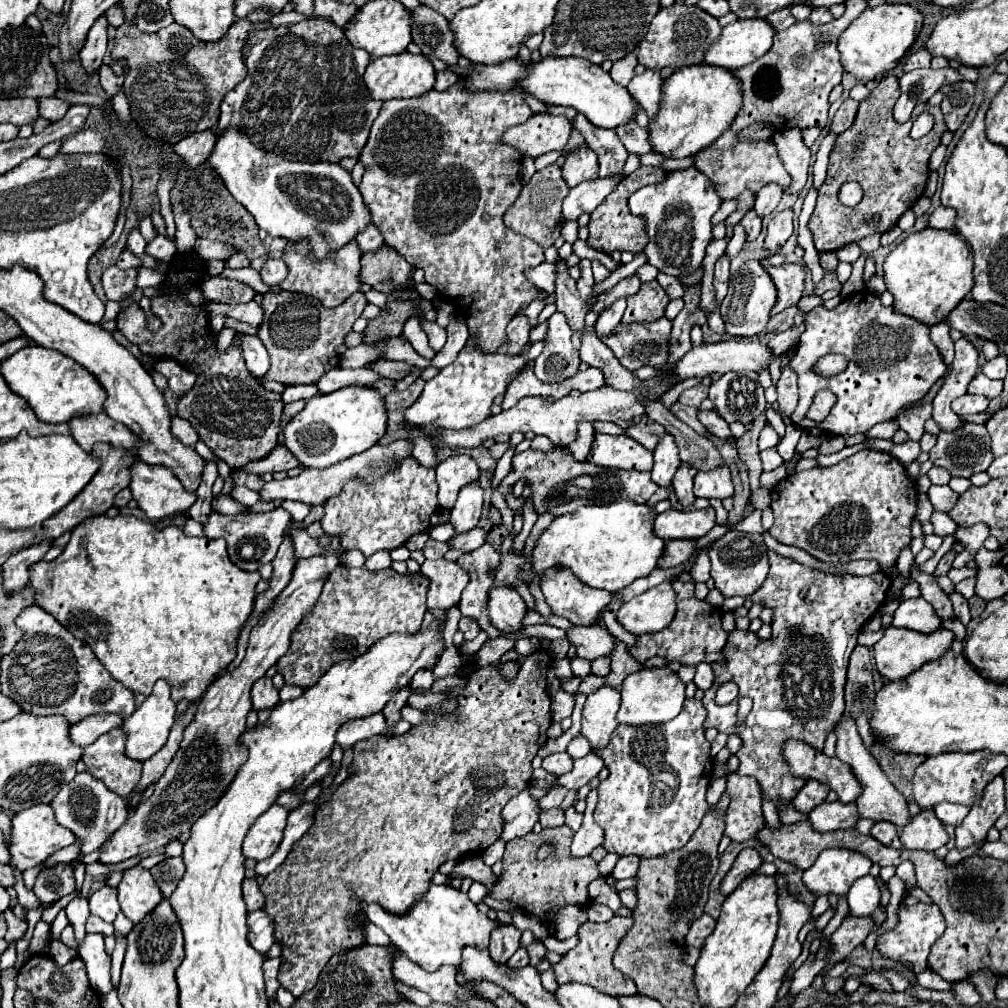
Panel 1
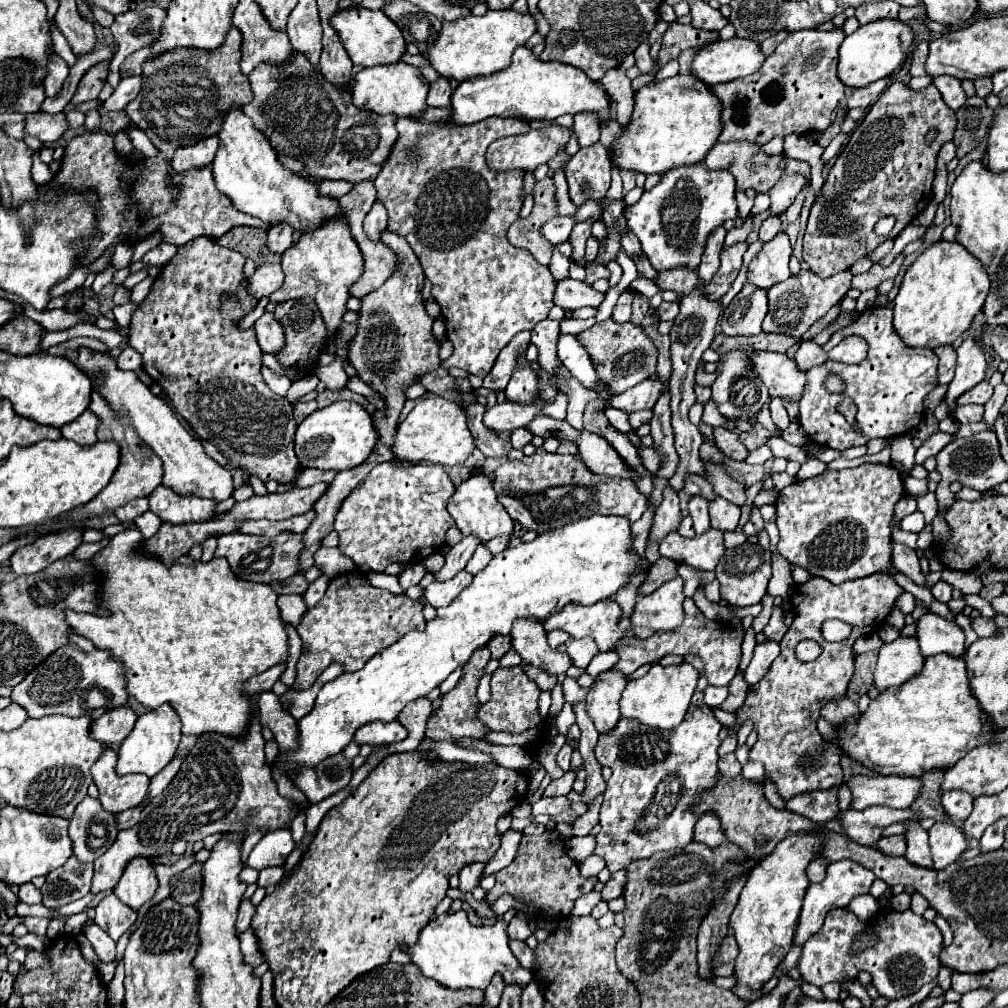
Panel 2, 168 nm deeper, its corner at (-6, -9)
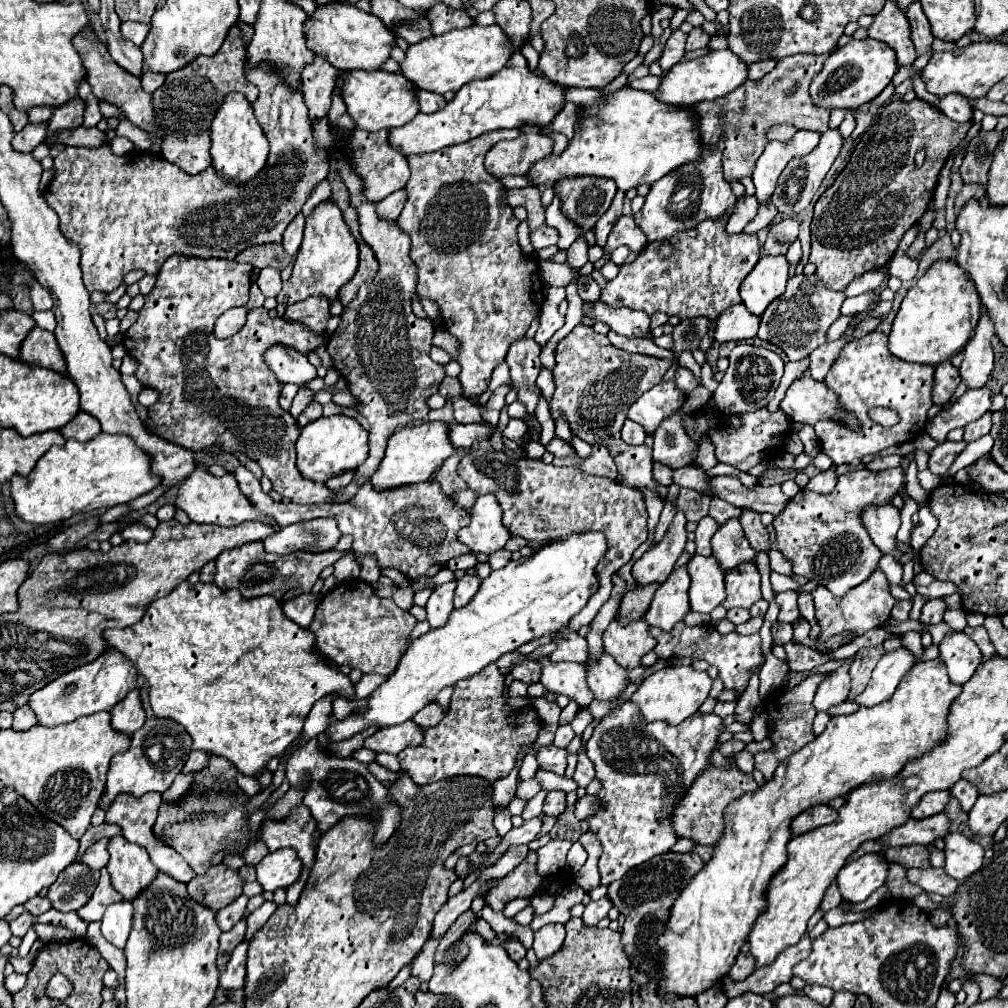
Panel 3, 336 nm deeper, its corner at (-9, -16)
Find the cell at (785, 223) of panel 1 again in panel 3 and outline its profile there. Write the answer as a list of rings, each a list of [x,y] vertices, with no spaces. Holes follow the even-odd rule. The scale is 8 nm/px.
[[[762,256],[740,286],[742,304],[748,312],[762,316],[772,300],[784,294],[788,282],[786,256]]]

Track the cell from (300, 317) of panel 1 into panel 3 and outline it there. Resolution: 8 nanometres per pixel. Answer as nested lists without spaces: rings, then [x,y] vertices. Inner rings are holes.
[[[310,296],[302,302],[290,304],[286,308],[286,318],[296,320],[300,324],[308,324],[308,328],[312,328],[316,332],[324,332],[326,322],[330,318],[328,306],[330,306],[330,302],[324,296]]]

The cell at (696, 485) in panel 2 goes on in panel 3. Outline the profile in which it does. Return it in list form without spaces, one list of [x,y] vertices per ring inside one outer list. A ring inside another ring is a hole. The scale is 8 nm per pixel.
[[[712,498],[712,504],[710,504],[710,516],[722,526],[726,524],[728,520],[732,518],[740,518],[740,508],[724,502],[724,500],[718,500],[718,498]]]

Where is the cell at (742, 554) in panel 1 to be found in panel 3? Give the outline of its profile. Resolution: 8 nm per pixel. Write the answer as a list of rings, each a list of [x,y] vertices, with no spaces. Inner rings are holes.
[[[740,564],[726,574],[726,600],[722,606],[730,608],[750,608],[762,598],[760,592],[760,572],[754,564]]]

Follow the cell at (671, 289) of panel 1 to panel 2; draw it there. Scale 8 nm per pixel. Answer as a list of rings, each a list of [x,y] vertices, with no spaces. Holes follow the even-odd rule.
[[[663,301],[663,303],[659,305],[659,317],[661,317],[661,321],[675,319],[675,317],[677,317],[677,313],[679,313],[679,303],[677,303],[677,301],[673,301],[673,303]]]

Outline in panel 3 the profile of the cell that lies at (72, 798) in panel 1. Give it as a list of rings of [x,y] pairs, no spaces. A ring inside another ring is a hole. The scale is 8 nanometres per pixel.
[[[106,838],[98,840],[94,846],[90,846],[90,848],[86,850],[82,862],[88,864],[90,868],[94,868],[94,870],[106,868],[106,864],[108,864],[108,850],[106,850],[106,846],[108,846],[108,840],[106,840]]]

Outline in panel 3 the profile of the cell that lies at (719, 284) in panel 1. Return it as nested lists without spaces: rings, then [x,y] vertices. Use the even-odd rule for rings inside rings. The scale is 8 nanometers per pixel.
[[[720,216],[716,220],[704,220],[698,226],[678,232],[672,236],[672,248],[674,254],[670,258],[662,258],[656,250],[656,244],[648,244],[638,258],[632,264],[622,264],[620,272],[614,280],[604,280],[604,276],[594,270],[592,278],[600,284],[600,302],[604,302],[610,308],[630,308],[630,310],[642,310],[648,316],[654,312],[664,312],[668,316],[680,316],[684,318],[708,318],[714,320],[718,318],[726,308],[734,306],[740,302],[738,288],[742,280],[752,272],[756,262],[760,260],[762,248],[758,242],[758,236],[750,234],[728,234],[726,232],[728,216]]]

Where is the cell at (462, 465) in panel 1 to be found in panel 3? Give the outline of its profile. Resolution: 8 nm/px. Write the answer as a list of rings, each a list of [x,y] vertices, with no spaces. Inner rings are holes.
[[[480,496],[472,508],[470,518],[470,526],[460,530],[458,540],[466,544],[472,552],[494,554],[502,550],[510,540],[508,528],[504,528],[502,524],[502,512],[496,496]]]

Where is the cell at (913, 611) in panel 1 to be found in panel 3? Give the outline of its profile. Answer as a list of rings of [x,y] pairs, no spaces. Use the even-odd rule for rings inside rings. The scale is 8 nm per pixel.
[[[956,632],[942,640],[940,658],[948,668],[952,684],[964,686],[980,666],[982,654],[978,646],[964,632]]]

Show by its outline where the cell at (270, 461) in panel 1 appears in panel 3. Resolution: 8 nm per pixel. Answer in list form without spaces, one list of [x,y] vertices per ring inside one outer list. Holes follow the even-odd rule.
[[[348,470],[348,472],[344,472],[344,474],[340,474],[340,476],[332,478],[332,480],[328,480],[326,484],[328,484],[328,488],[332,488],[332,490],[340,490],[340,488],[348,486],[348,484],[352,482],[352,478],[354,478],[354,470]]]

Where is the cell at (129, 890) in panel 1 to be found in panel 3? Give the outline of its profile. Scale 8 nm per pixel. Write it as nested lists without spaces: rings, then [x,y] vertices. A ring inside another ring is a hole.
[[[122,836],[110,838],[108,852],[108,872],[112,876],[112,886],[124,896],[124,900],[130,902],[156,878],[158,868],[150,862],[144,848],[130,844]]]

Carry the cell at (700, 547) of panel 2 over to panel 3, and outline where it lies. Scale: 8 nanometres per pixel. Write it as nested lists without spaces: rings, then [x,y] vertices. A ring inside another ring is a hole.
[[[692,556],[688,562],[690,584],[690,608],[694,612],[710,614],[726,598],[724,592],[724,572],[716,564],[714,556]]]

